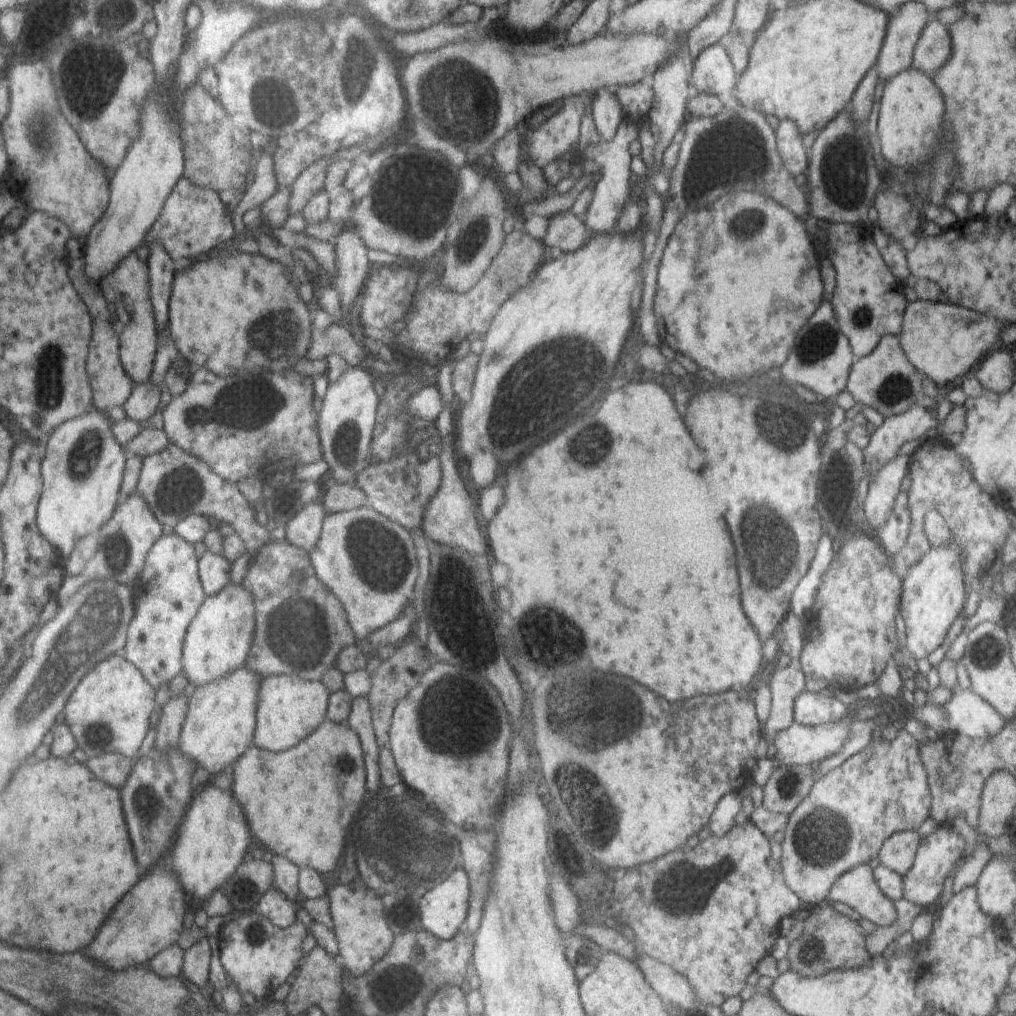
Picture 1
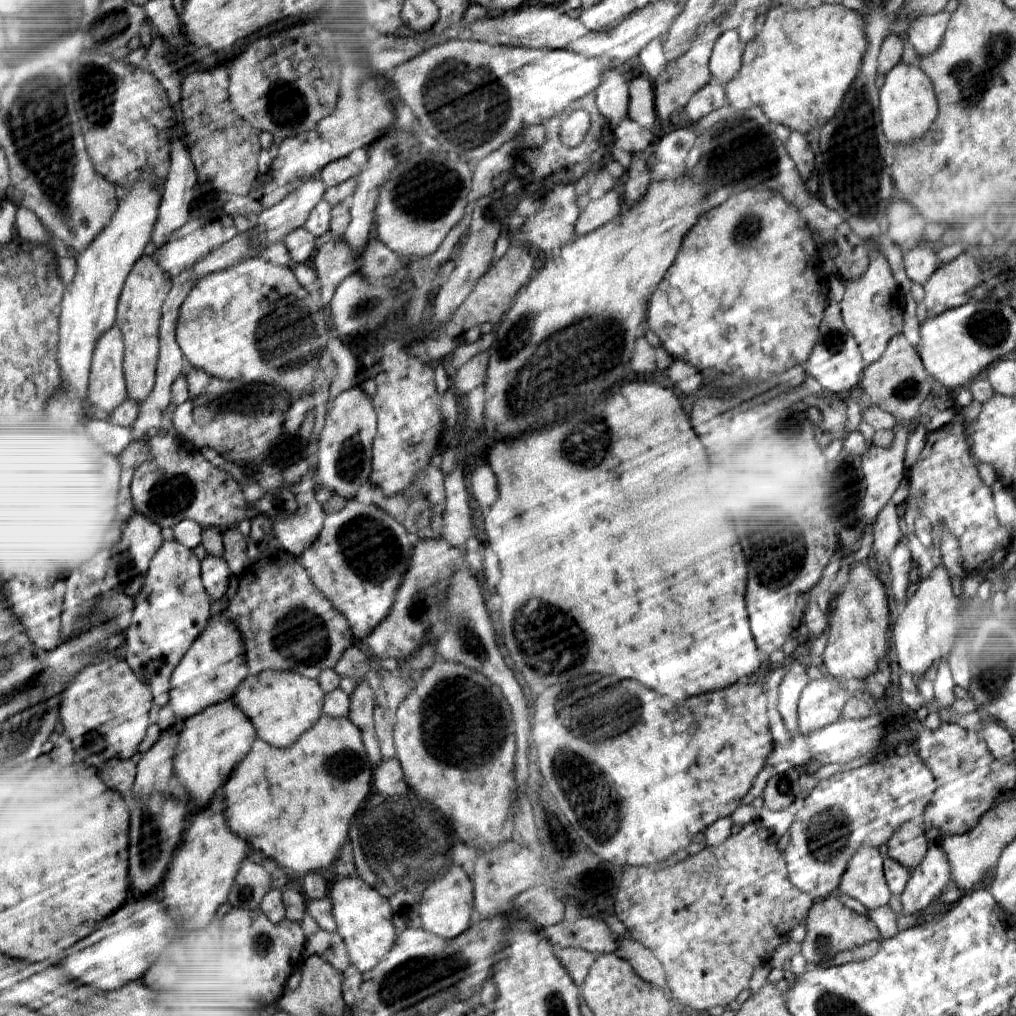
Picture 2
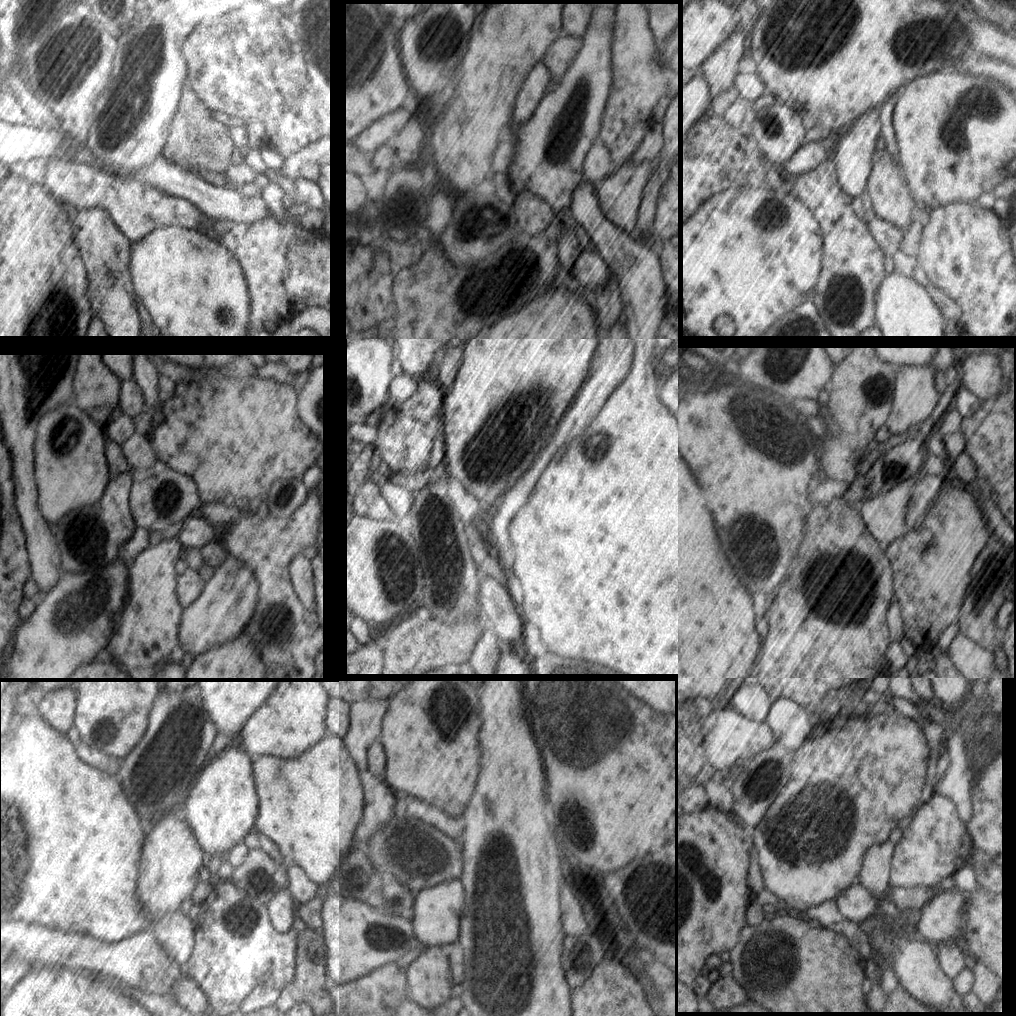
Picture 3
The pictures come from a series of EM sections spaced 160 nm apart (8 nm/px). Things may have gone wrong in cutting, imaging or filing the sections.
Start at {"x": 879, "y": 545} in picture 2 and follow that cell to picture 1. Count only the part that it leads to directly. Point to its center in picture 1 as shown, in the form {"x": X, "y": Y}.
{"x": 879, "y": 503}

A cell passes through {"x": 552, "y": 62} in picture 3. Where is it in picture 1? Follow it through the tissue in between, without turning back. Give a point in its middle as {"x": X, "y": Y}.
{"x": 595, "y": 18}

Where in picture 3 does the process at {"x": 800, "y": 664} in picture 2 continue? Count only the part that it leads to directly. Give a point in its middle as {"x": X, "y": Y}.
{"x": 752, "y": 701}

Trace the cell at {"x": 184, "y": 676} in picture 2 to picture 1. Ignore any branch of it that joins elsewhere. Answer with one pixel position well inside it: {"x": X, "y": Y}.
{"x": 220, "y": 641}

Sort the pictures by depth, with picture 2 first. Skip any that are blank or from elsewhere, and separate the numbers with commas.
2, 1, 3

